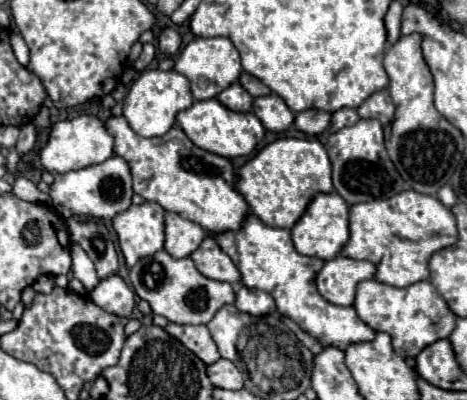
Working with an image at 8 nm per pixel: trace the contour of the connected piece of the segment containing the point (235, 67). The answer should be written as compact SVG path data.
M194 38L176 58L176 72L184 74L190 80L192 96L196 100L210 100L216 98L226 86L234 84L242 74L240 54L228 38Z

